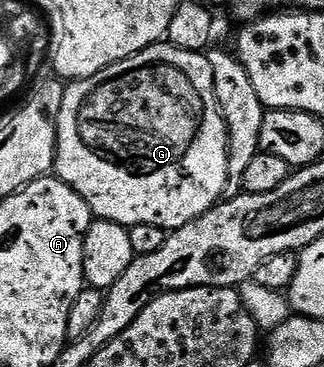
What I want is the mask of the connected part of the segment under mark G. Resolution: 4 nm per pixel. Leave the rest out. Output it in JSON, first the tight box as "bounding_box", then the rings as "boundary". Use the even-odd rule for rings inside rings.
{"bounding_box":[56,43,229,231],"boundary":[[[168,43],[152,45],[142,53],[131,55],[103,71],[99,75],[91,75],[82,81],[74,81],[63,95],[63,107],[57,120],[57,160],[56,176],[63,183],[72,187],[83,200],[89,204],[94,218],[102,221],[113,221],[117,225],[154,225],[166,231],[172,231],[199,219],[207,210],[213,208],[226,196],[225,185],[229,179],[229,132],[225,126],[223,115],[217,106],[213,90],[213,72],[209,66],[209,58],[204,52],[192,53],[176,49]]]}

